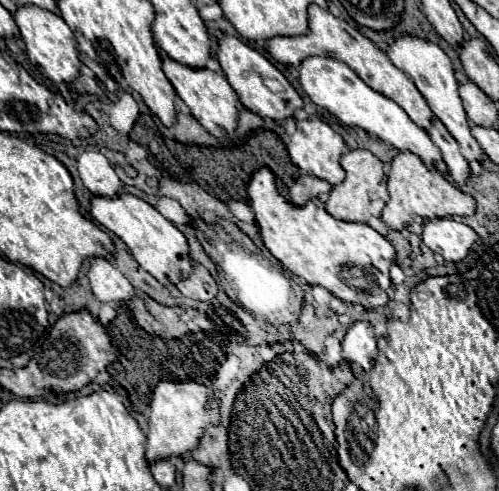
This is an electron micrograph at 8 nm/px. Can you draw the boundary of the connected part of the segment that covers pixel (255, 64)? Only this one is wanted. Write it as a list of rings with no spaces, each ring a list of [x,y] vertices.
[[[224,35],[220,39],[218,61],[220,61],[220,67],[226,73],[228,83],[238,93],[242,105],[246,109],[250,109],[252,113],[256,113],[260,117],[274,119],[274,121],[284,121],[284,119],[292,117],[294,111],[298,111],[298,109],[304,107],[302,97],[288,83],[288,79],[264,55],[260,55],[258,51],[254,51],[252,47],[248,47],[244,41],[240,41],[240,39],[232,37],[232,35]]]

